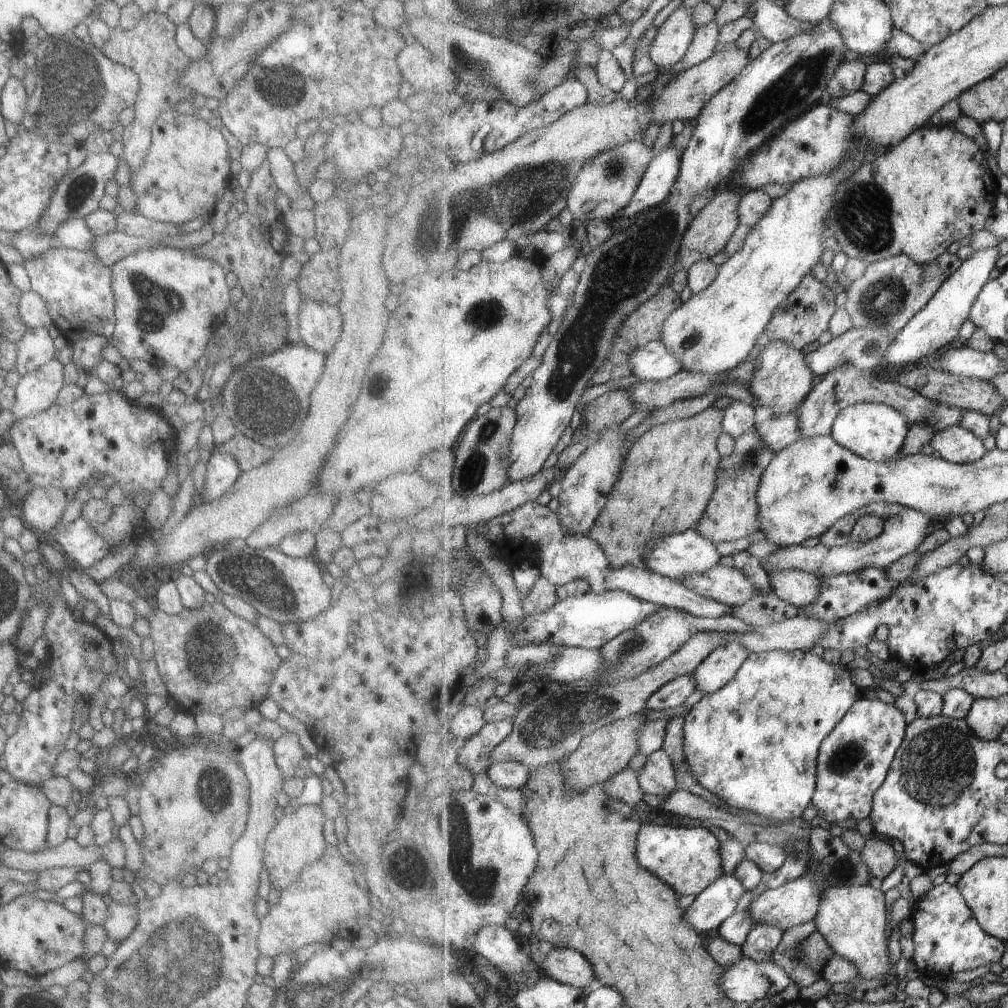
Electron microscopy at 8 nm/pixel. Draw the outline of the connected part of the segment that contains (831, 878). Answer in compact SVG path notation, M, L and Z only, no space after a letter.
M815 827L809 838L814 857L809 862L809 870L797 880L785 883L778 889L767 889L758 897L753 898L749 905L755 925L768 924L774 927L789 930L798 924L805 924L815 920L820 912L820 904L824 890L829 887L843 885L867 885L871 880L872 872L863 860L860 851L854 851L841 837L834 837L829 829Z

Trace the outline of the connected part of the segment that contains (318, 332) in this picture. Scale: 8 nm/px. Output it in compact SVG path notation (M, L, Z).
M302 300L298 316L298 336L301 342L321 354L329 354L341 332L339 310L327 304Z

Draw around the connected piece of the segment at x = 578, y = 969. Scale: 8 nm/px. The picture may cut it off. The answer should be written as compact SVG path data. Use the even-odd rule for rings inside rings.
M555 947L540 964L545 974L569 986L585 988L595 980L595 972L589 960L581 952Z

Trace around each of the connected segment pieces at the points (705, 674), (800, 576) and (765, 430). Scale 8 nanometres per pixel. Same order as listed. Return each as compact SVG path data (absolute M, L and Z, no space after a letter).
M741 643L717 647L692 673L696 688L703 692L703 696L721 690L736 677L750 654Z
M789 569L769 573L773 592L785 602L804 609L820 595L822 580L813 573Z
M796 410L784 417L771 416L755 426L757 434L764 440L765 446L775 453L796 443L800 437L800 420Z

